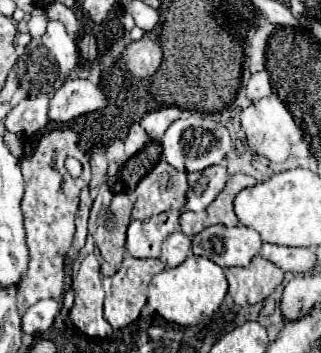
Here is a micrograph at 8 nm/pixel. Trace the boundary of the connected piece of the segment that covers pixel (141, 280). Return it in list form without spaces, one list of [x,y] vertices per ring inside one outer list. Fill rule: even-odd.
[[[126,256],[120,270],[110,276],[110,278],[104,278],[104,290],[106,290],[106,300],[104,300],[104,318],[110,322],[112,328],[124,328],[128,324],[132,324],[138,316],[140,316],[140,310],[144,308],[146,304],[146,288],[152,280],[152,276],[156,276],[158,272],[162,272],[166,266],[160,262],[160,260],[154,260],[154,258],[146,258],[146,260],[140,260],[140,258],[132,258],[132,256]]]

